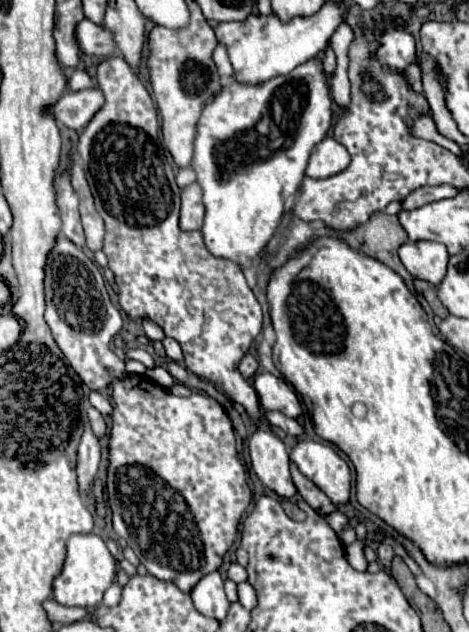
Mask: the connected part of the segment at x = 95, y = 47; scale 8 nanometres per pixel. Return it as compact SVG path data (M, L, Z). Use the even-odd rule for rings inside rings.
M87 18L77 24L75 38L77 38L77 46L79 46L81 54L109 56L109 54L115 52L113 34L107 28L97 26L91 20L87 20Z

